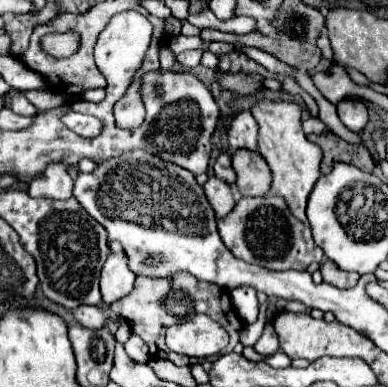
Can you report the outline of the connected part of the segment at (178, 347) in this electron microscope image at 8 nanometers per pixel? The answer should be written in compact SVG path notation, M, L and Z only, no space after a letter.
M195 314L189 322L171 326L171 330L167 330L169 350L185 356L213 356L225 350L227 342L229 338L223 326L205 314Z

